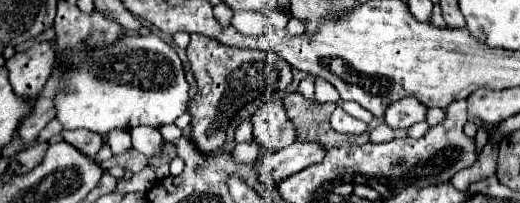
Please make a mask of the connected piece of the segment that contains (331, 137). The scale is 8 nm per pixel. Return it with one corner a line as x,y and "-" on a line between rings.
299,91
285,95
283,103
287,107
289,119
297,127
299,141
317,141
317,143
323,143
323,147
327,149
339,147
339,145
355,145
355,143
365,145
369,141
369,133
363,133
357,137
357,135
337,133
331,127
329,117
335,111
335,103
309,101

